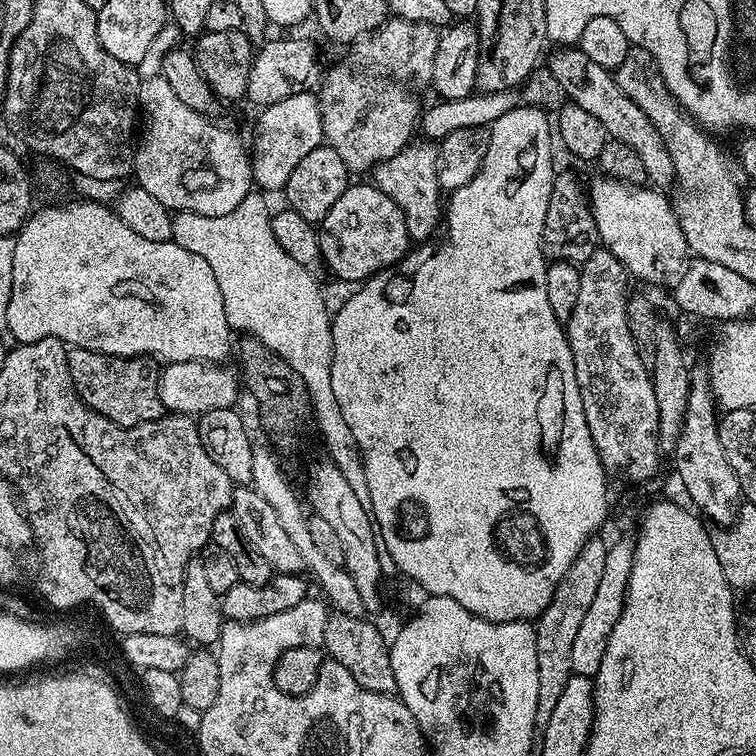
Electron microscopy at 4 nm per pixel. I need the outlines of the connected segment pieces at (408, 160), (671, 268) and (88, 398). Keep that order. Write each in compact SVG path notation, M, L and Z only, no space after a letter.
M409 142L401 152L394 154L386 162L371 169L370 180L386 198L394 198L394 202L402 210L406 218L406 230L409 237L416 242L424 242L436 227L442 224L442 189L436 173L438 164L432 156L417 142Z
M599 178L590 184L590 207L592 217L596 223L596 234L599 243L610 252L613 257L624 264L629 277L645 280L648 284L660 284L664 279L675 277L683 269L689 259L688 243L682 234L682 228L676 218L676 209L670 203L663 191L653 190L648 186L633 186L619 184L616 180Z
M68 348L70 378L87 408L93 408L110 422L133 428L142 422L157 420L166 409L158 394L158 376L147 359L135 356L107 356L85 348Z

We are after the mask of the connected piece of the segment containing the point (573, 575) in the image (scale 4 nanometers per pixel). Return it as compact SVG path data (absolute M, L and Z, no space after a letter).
M600 538L587 540L570 570L558 582L554 590L554 598L546 606L546 610L537 617L535 627L535 646L537 647L538 665L538 697L537 709L535 710L534 738L532 739L533 751L538 752L541 748L542 738L546 724L550 722L551 711L555 703L563 693L563 687L573 675L571 668L572 645L581 621L593 604L594 594L597 593L598 582L601 581L602 570L605 569L606 554L609 550L607 543L603 544Z

